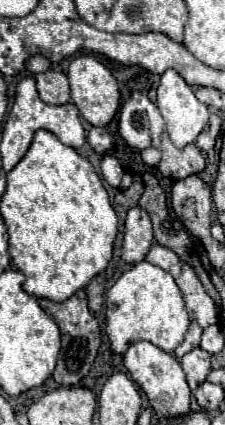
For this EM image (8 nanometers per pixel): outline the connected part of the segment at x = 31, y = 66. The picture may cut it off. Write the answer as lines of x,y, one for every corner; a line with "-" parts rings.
32,56
28,62
26,62
26,68
32,72
32,74
40,74
40,72
46,72
52,68
52,62
44,56

